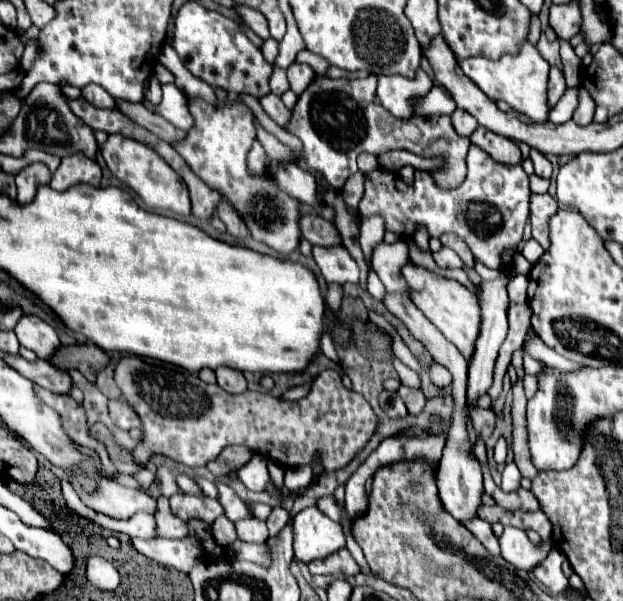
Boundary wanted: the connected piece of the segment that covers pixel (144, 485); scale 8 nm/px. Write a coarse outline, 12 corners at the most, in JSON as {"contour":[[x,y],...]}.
{"contour":[[145,468],[134,476],[140,483],[138,490],[148,495],[147,490],[155,480]]}

